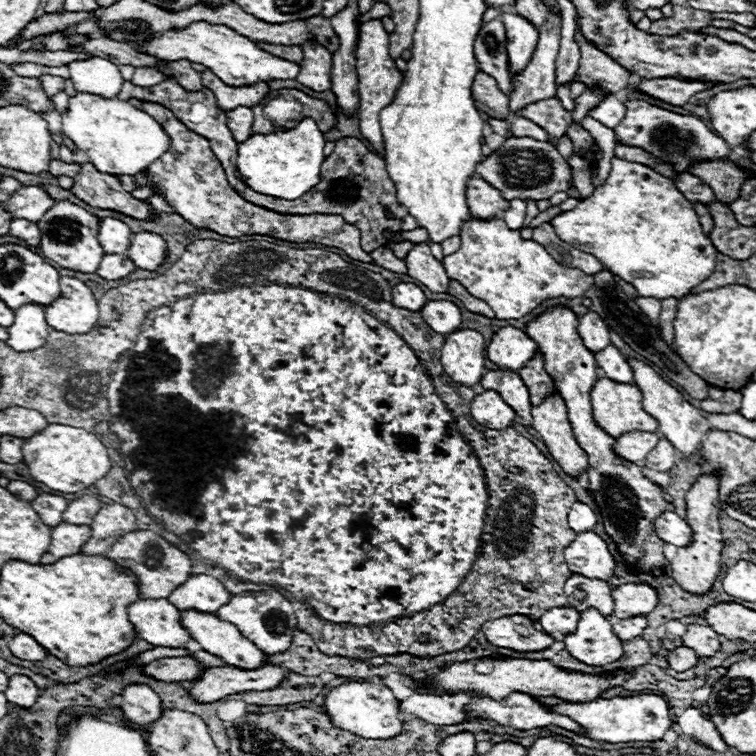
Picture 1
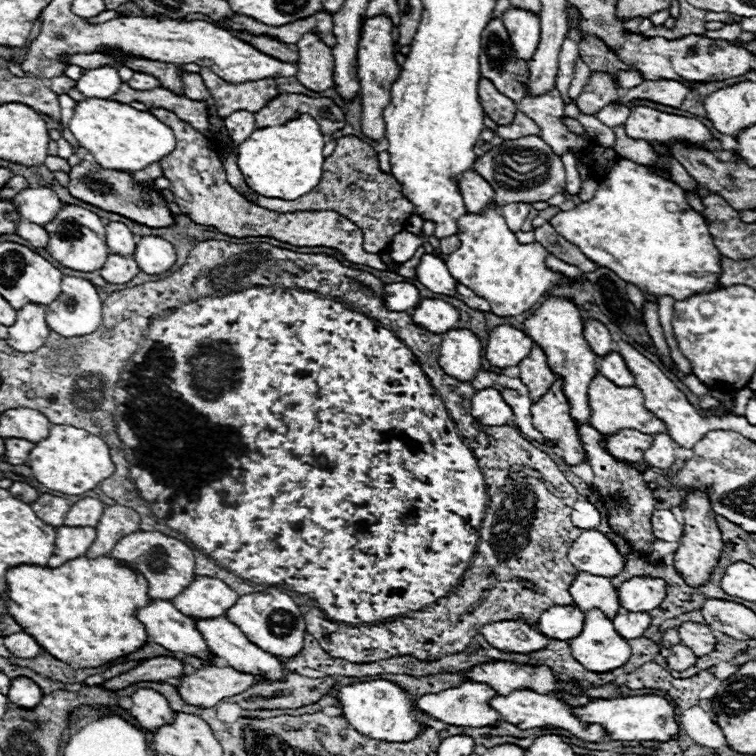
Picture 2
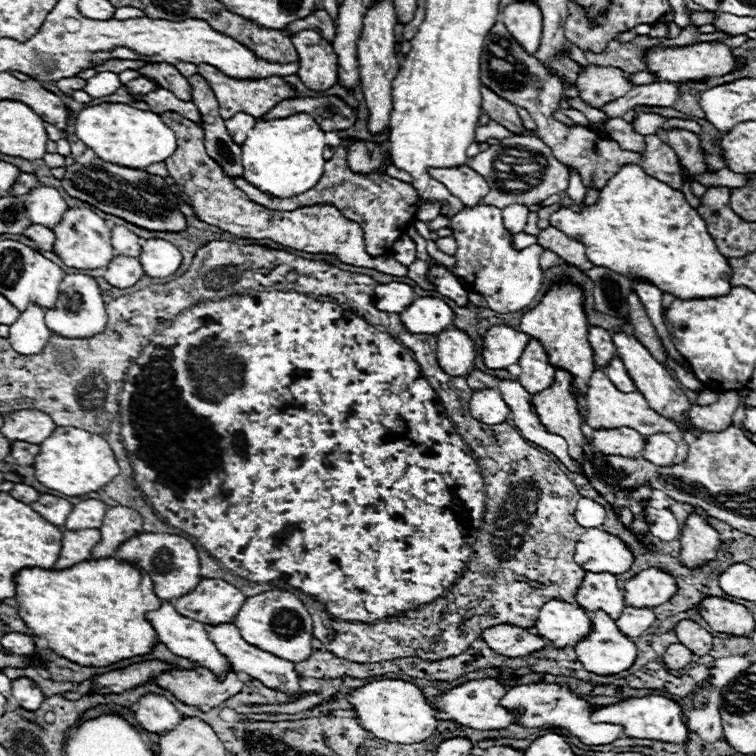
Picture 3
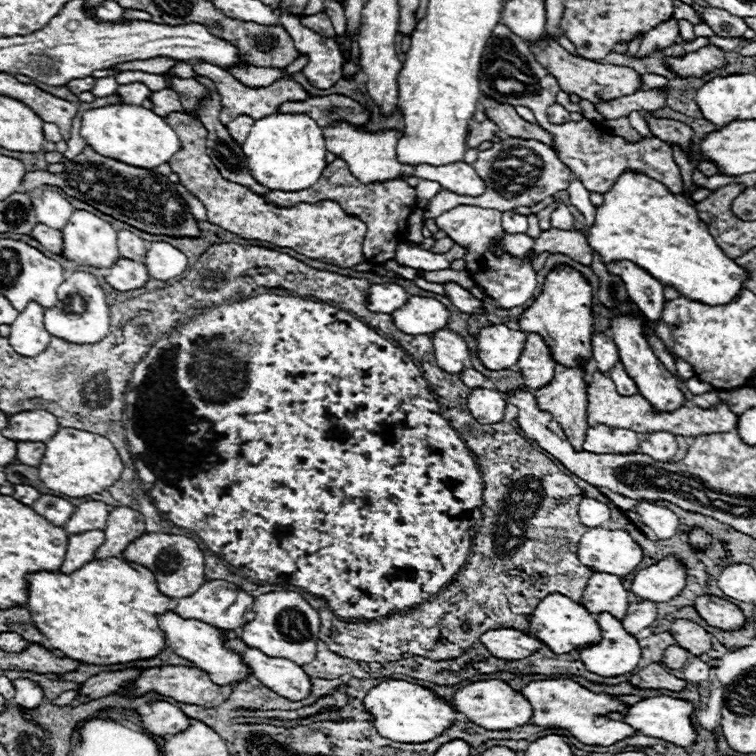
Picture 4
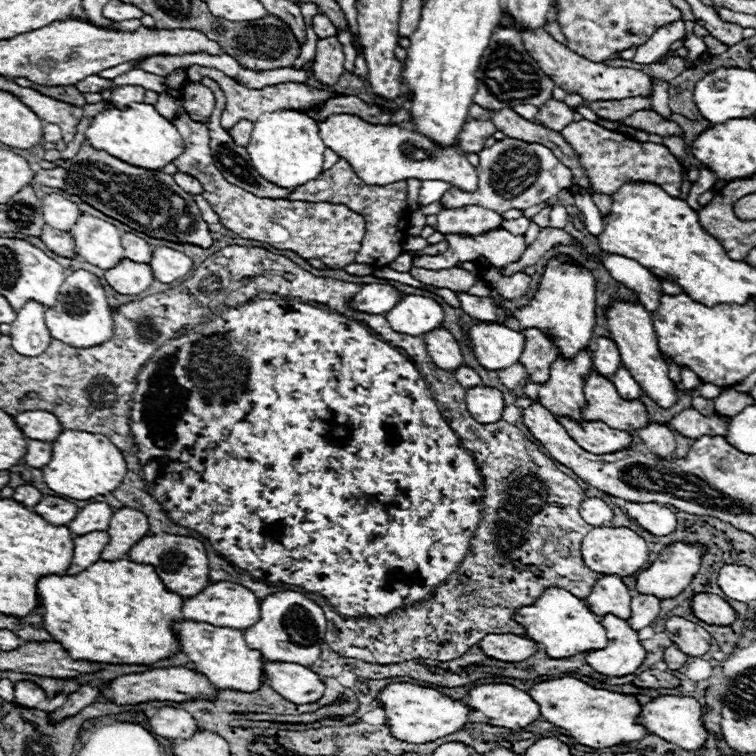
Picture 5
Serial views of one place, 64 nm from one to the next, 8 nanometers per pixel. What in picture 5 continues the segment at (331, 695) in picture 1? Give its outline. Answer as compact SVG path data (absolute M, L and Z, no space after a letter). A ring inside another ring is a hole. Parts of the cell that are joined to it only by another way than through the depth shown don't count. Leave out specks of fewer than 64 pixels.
M408 682L388 684L378 692L378 700L386 710L386 726L390 728L390 734L410 744L426 744L460 730L468 722L468 714L472 712L460 700L452 700L434 688L424 688Z

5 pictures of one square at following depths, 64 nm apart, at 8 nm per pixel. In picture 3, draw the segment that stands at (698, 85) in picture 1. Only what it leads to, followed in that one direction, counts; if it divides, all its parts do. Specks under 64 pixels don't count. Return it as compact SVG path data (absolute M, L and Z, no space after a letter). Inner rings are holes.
M652 82L652 84L634 86L628 94L624 94L614 102L608 102L600 110L606 112L610 118L618 118L634 106L674 106L678 96L680 96L680 88L676 84Z

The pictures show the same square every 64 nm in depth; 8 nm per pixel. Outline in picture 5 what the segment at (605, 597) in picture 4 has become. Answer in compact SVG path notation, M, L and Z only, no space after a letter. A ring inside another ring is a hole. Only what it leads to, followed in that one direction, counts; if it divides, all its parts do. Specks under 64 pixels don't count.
M604 574L600 580L596 580L592 592L586 596L588 608L602 616L602 614L616 614L624 620L630 618L630 590L624 586L624 582L618 576Z

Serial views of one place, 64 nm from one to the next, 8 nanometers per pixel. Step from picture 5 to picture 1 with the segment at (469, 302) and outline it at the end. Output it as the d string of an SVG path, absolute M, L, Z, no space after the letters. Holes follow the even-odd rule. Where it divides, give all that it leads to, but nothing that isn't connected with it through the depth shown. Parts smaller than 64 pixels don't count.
M428 242L416 244L408 252L404 262L408 268L408 276L418 280L420 284L428 286L428 290L432 290L432 292L446 292L448 290L450 278L448 278L444 266L432 256Z

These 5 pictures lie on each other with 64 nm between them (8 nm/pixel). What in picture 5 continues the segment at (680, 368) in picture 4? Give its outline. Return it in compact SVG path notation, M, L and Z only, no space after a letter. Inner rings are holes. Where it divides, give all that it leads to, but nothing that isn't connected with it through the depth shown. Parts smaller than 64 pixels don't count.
M681 368L681 383L685 389L693 392L696 386L701 383L701 381L691 370L687 368Z

